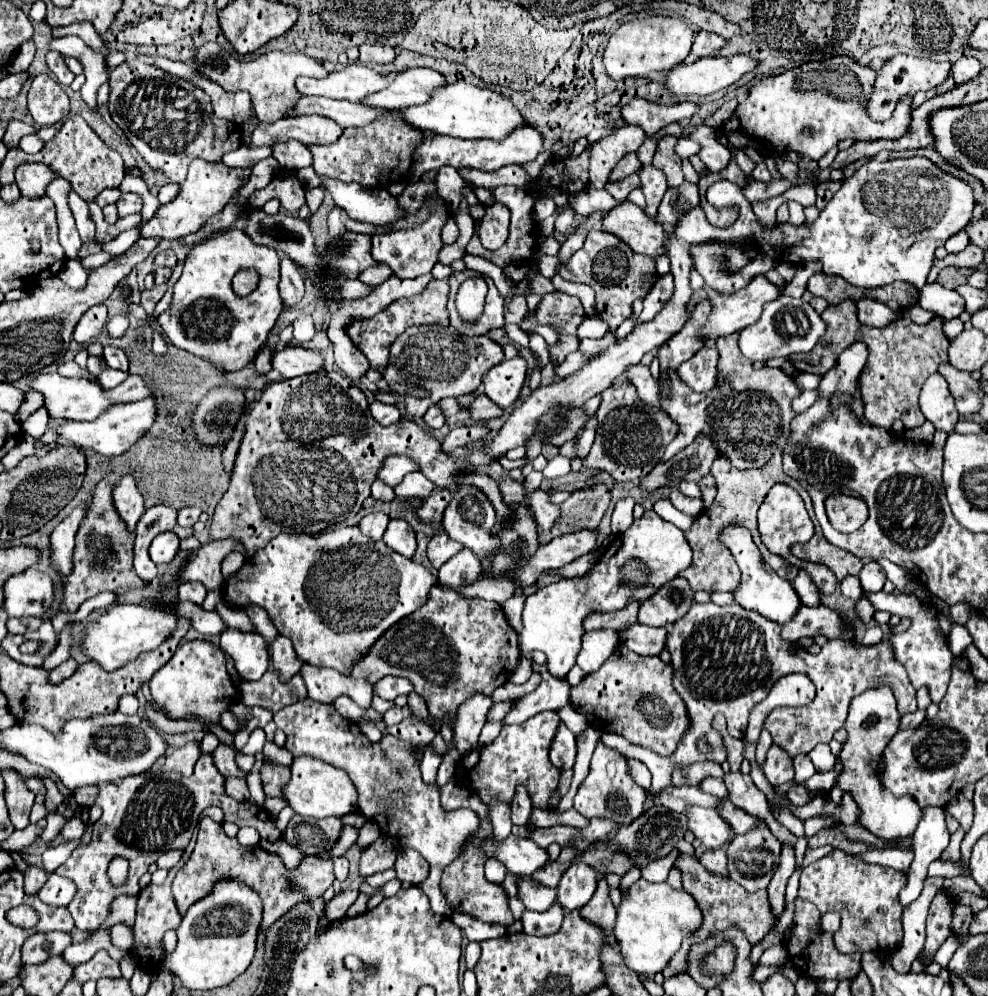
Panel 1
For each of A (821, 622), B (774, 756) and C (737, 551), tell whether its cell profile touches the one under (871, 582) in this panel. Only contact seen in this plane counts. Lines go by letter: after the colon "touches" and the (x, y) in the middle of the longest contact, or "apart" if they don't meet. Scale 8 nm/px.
A: apart
B: apart
C: apart

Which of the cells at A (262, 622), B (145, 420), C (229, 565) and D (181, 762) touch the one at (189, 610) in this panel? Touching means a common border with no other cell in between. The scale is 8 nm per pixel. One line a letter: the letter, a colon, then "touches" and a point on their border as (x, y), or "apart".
A: apart
B: apart
C: apart
D: apart

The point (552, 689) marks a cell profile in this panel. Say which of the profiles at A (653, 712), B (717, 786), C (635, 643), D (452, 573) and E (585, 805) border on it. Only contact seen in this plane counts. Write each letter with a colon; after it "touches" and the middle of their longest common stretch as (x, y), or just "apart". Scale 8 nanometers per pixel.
A: touches (569, 696)
B: apart
C: apart
D: apart
E: apart

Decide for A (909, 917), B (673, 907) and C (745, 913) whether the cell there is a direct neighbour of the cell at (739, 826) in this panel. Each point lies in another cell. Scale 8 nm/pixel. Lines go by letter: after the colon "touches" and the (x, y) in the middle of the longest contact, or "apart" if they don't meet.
A: apart
B: apart
C: apart

